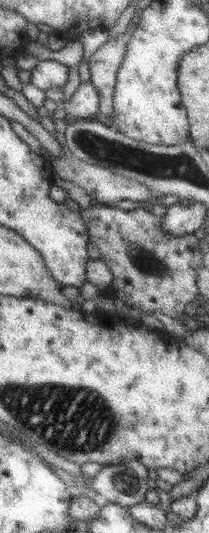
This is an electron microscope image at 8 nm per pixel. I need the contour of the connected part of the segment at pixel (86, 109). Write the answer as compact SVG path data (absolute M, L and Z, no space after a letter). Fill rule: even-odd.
M91 81L81 83L77 91L73 93L73 97L63 103L63 109L68 120L97 118L100 109L99 94L97 94L97 90L95 90L95 86L91 84Z

